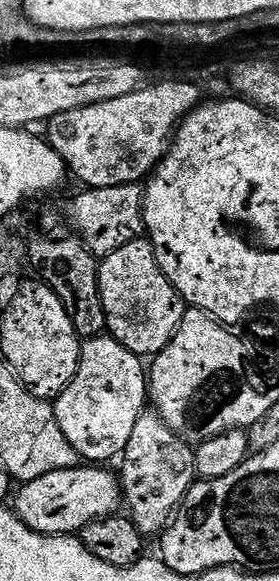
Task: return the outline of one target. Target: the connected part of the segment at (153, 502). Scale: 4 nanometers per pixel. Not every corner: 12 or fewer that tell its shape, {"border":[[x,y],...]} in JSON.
{"border":[[146,411],[121,456],[129,518],[151,538],[180,514],[195,452]]}

